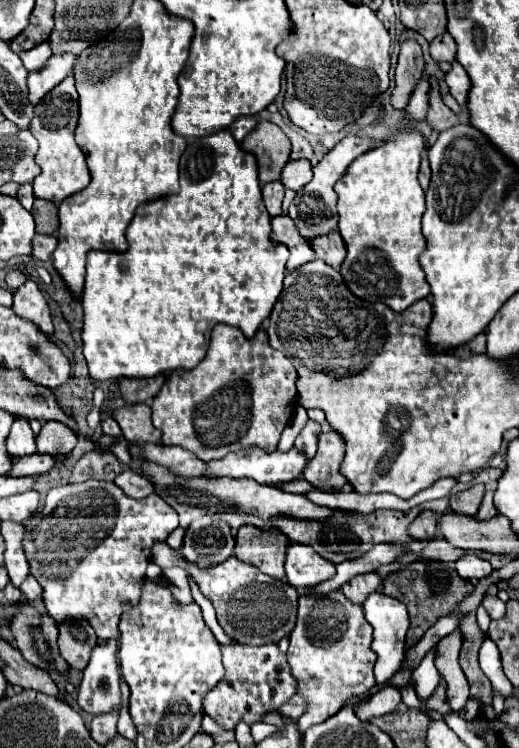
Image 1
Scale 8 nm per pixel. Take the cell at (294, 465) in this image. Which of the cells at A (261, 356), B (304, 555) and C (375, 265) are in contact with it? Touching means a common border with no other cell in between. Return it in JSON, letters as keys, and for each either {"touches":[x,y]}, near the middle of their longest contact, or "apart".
{"A":{"touches":[240,449]},"B":"apart","C":"apart"}

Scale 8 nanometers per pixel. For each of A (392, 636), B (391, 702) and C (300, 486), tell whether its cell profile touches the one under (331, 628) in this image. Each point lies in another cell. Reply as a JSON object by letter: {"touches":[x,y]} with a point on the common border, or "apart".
{"A":{"touches":[371,642]},"B":{"touches":[364,703]},"C":"apart"}

